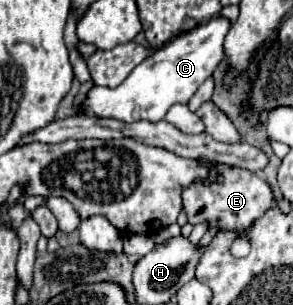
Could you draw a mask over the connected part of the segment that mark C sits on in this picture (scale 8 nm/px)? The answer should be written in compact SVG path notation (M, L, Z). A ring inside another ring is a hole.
M223 16L211 18L207 24L199 24L197 28L177 36L169 46L147 56L117 88L93 86L81 108L85 108L87 116L117 118L125 120L127 124L137 120L163 120L173 104L187 104L195 90L213 74L213 70L225 58L223 40L229 28L231 22Z

